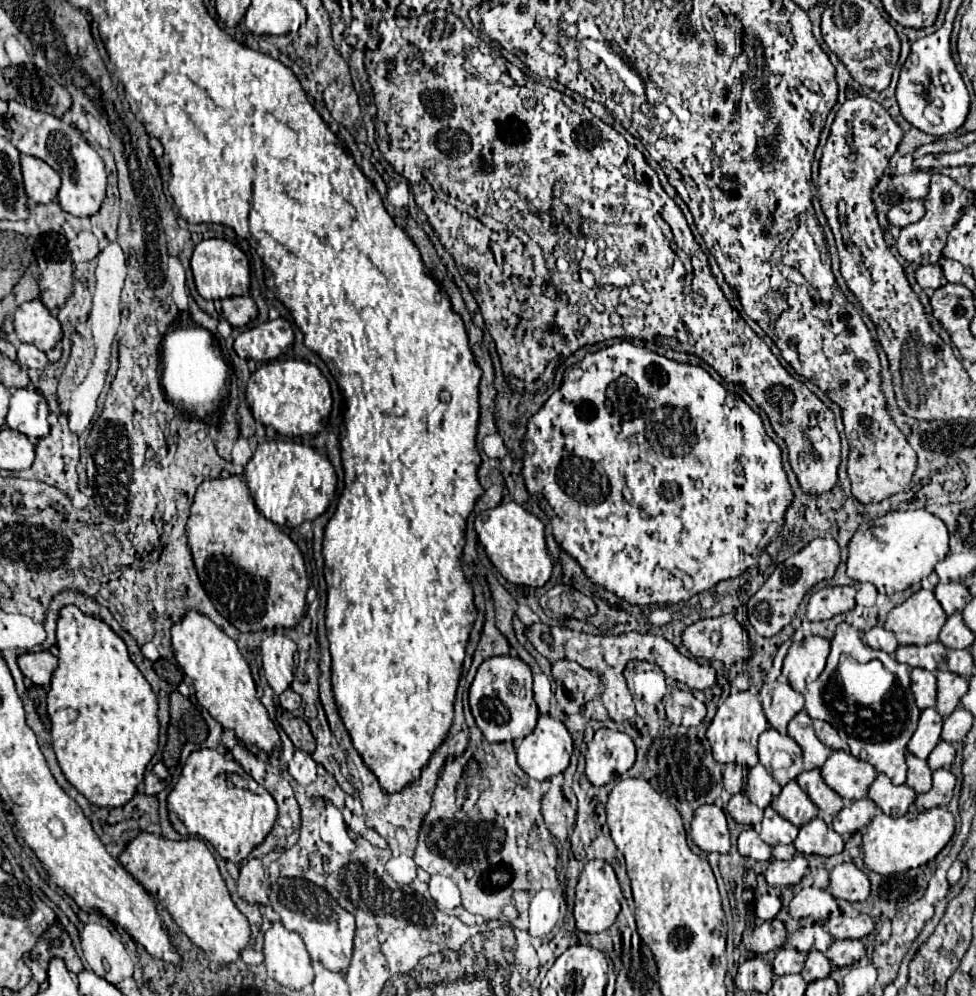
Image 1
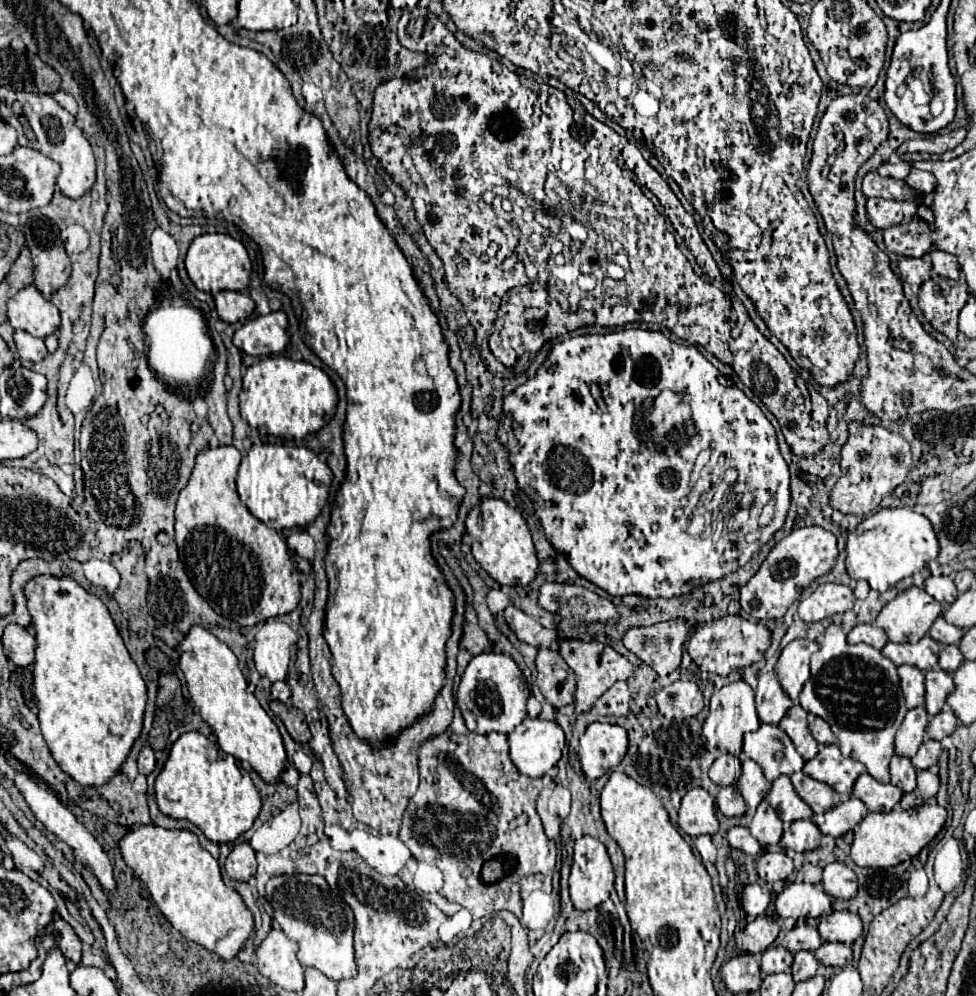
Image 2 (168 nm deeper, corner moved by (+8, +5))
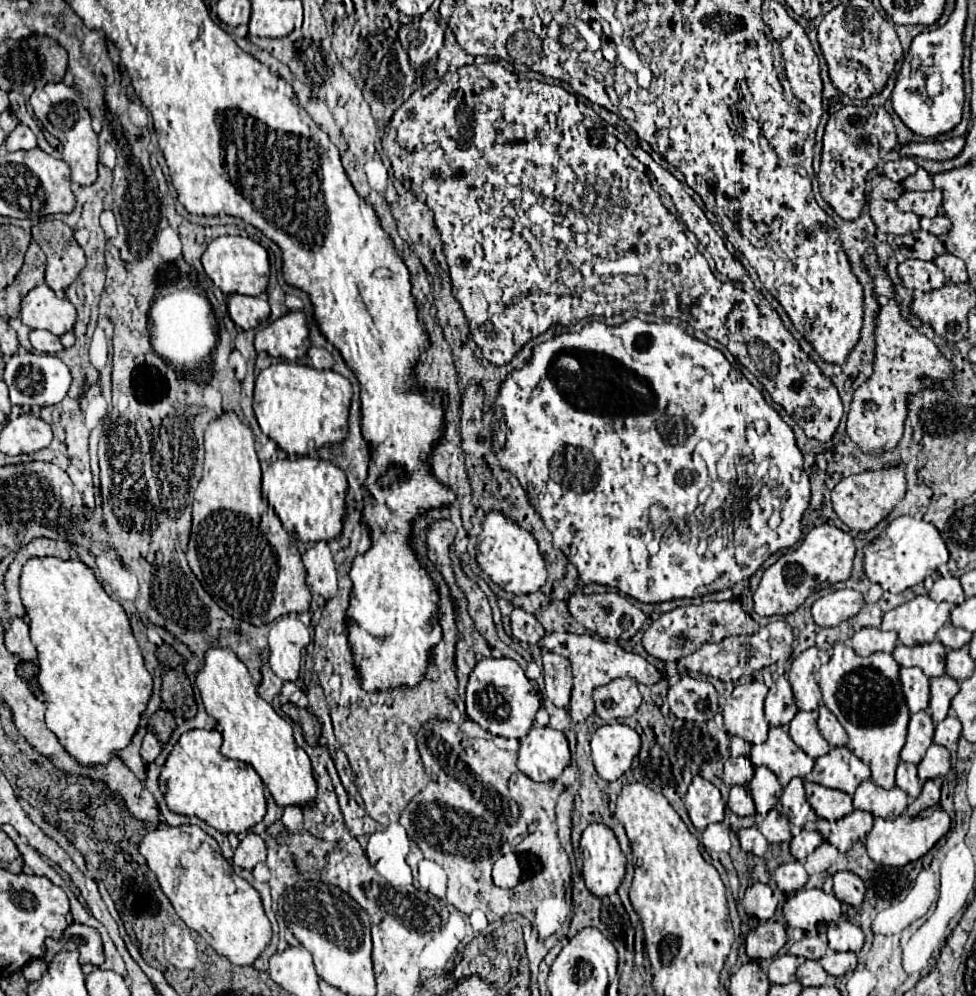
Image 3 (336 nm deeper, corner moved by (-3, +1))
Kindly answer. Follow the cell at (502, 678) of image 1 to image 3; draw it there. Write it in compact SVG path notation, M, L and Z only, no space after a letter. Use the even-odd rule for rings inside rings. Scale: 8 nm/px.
M482 659L476 663L474 671L470 673L468 685L466 685L466 713L472 721L476 721L484 731L492 733L492 735L500 735L500 737L524 737L532 723L534 723L534 715L540 709L540 693L534 691L534 685L528 681L528 677L524 675L522 667L514 661L514 659Z

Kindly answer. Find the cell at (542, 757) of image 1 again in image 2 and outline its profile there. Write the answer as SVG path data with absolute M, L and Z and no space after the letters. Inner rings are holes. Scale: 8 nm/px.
M527 717L509 733L511 761L527 777L543 777L557 761L565 747L565 735L555 721Z

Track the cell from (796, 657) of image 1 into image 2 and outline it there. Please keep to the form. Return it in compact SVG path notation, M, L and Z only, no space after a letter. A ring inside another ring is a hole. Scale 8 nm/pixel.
M795 639L779 655L775 673L781 681L783 691L797 703L797 695L803 683L809 679L809 659L819 649L817 641Z

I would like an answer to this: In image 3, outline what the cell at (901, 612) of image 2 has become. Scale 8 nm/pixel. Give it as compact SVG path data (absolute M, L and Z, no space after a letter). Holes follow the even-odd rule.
M918 595L912 601L898 605L884 613L882 631L896 631L900 643L912 647L914 643L930 643L936 631L950 619L950 605L936 603L928 595Z

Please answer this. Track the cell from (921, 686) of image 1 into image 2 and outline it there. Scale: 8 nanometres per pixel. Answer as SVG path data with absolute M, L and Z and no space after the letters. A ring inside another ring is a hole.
M901 665L899 667L899 679L901 679L901 689L907 701L907 707L921 707L925 705L925 675L917 667L911 665Z

